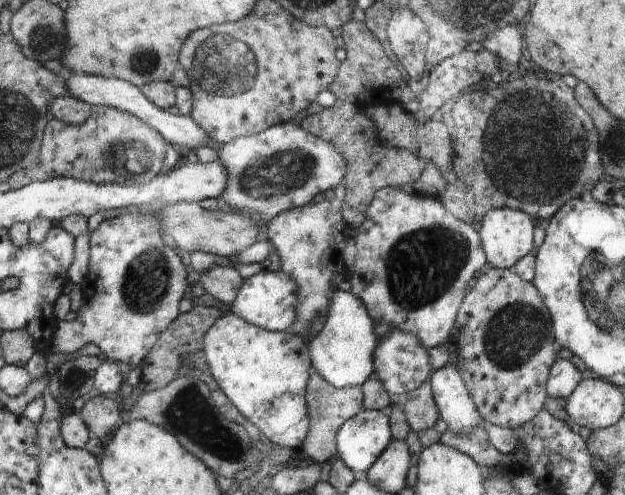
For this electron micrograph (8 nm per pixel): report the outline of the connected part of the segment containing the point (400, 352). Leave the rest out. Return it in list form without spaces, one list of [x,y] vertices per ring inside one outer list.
[[[396,328],[380,340],[380,344],[375,350],[375,370],[372,377],[377,379],[394,399],[403,399],[405,394],[419,389],[428,380],[429,363],[429,355],[425,352],[425,346],[419,339],[407,331]]]

